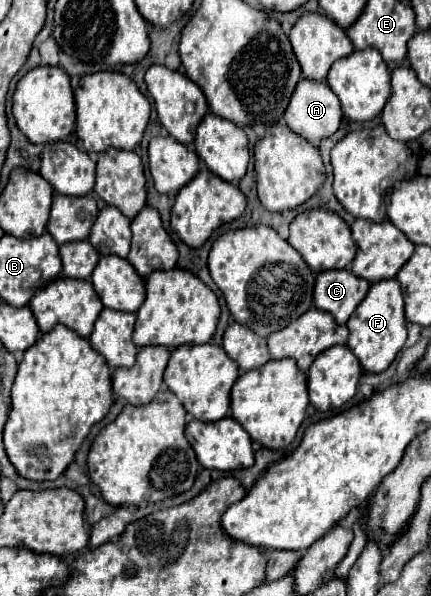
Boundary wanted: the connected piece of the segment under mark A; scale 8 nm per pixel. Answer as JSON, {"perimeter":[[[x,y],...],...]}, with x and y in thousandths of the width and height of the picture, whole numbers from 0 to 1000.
{"perimeter":[[[701,133],[691,139],[691,149],[682,153],[682,163],[673,166],[673,176],[668,176],[664,190],[659,190],[659,203],[682,223],[705,230],[710,237],[719,237],[719,240],[742,237],[742,233],[766,230],[770,223],[784,220],[784,213],[794,206],[789,169],[752,136],[710,136],[710,133]]]}

